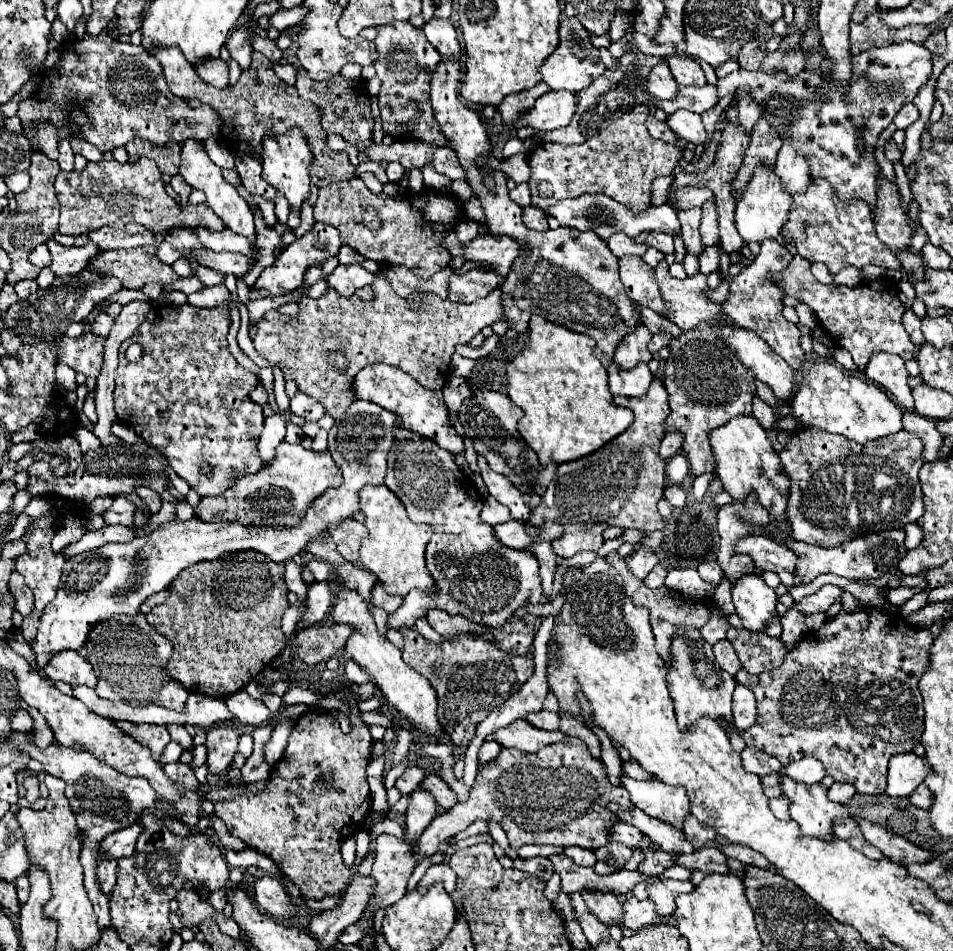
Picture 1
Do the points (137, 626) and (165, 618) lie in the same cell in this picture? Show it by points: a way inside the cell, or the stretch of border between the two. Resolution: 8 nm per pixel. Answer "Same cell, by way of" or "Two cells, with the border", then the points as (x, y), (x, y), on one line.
Two cells, with the border (146, 615), (147, 621), (173, 644), (173, 652), (167, 663), (167, 673), (175, 681), (181, 683), (183, 687), (186, 687), (190, 693)

